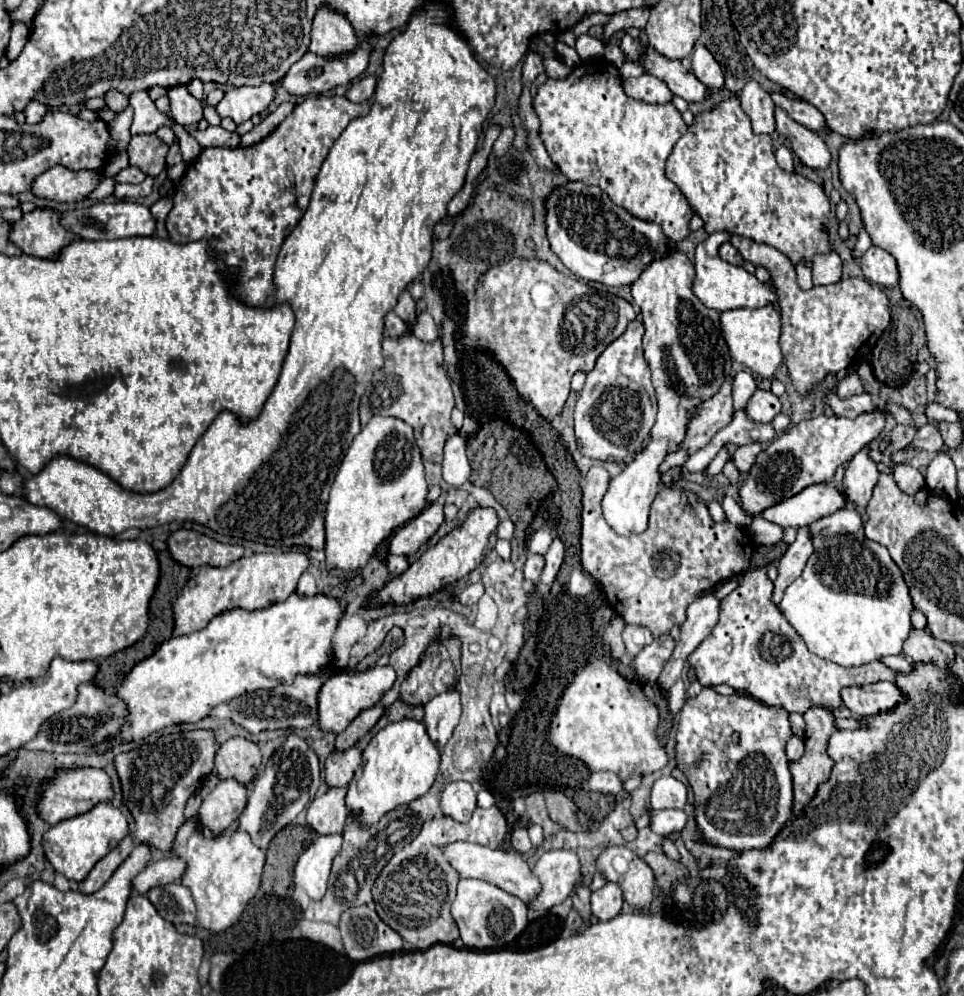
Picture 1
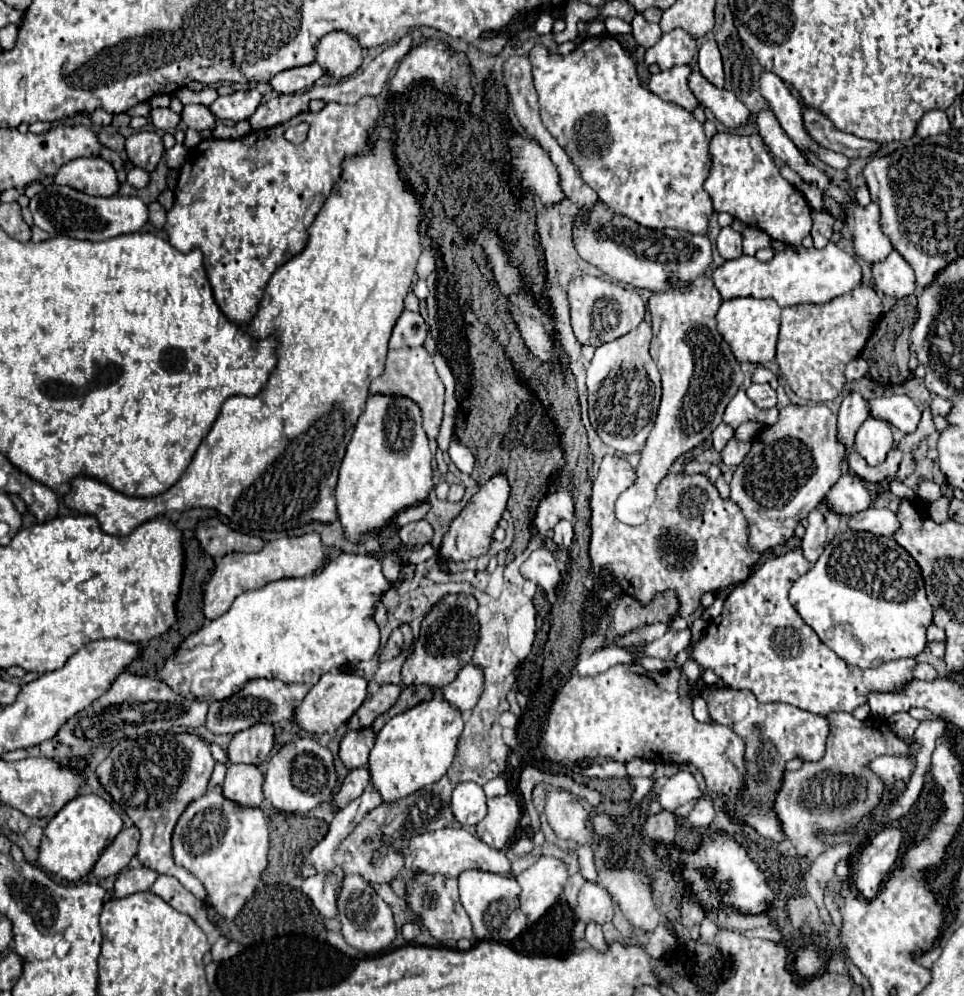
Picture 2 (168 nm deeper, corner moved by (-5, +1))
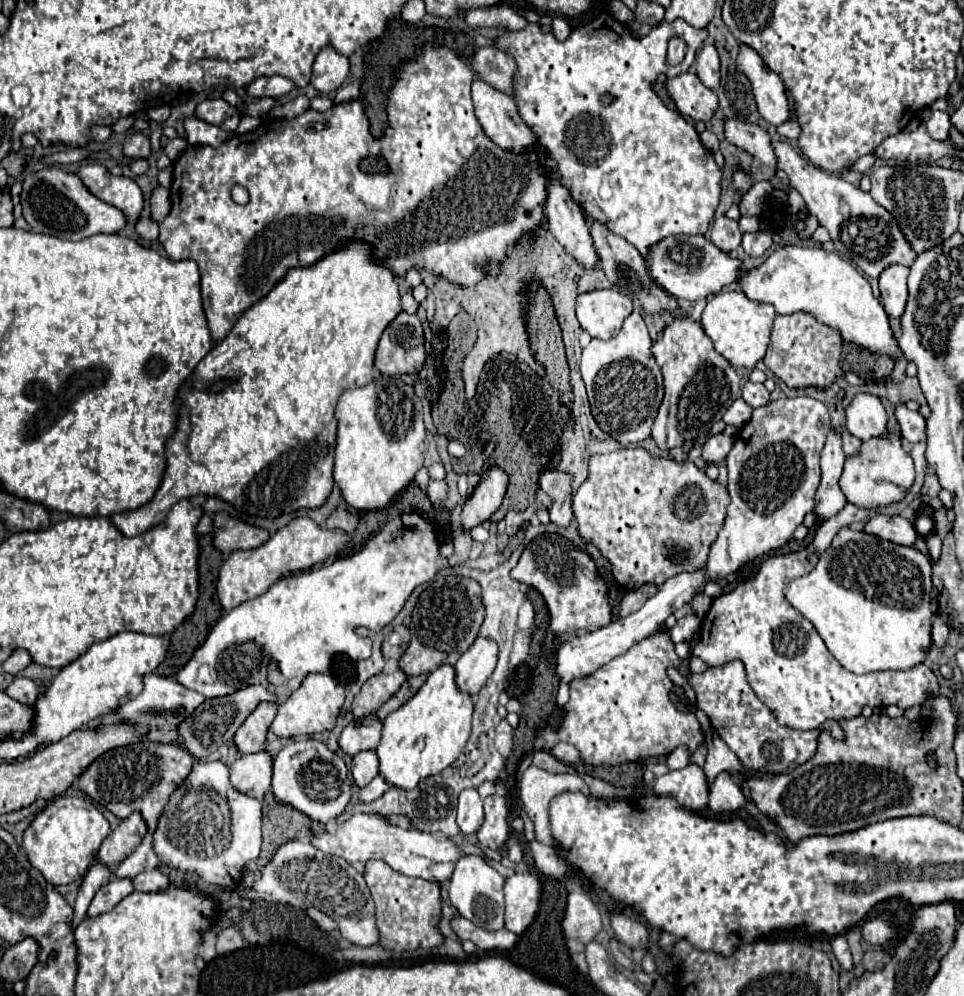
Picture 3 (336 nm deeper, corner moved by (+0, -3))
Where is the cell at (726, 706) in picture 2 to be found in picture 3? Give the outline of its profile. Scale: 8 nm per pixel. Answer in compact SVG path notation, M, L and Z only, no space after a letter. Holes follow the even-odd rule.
M736 660L726 666L708 668L702 674L692 674L688 682L696 692L698 708L706 712L714 730L746 768L782 774L792 772L814 756L820 730L792 730L788 726L780 726L772 710L768 710L768 706L764 706L750 688L742 662Z

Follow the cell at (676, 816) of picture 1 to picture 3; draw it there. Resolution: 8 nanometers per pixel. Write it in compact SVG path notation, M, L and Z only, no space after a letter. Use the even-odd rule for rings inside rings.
M722 772L710 792L708 798L708 810L712 814L724 814L724 812L734 812L746 804L746 798L740 790L740 786L734 782L734 778L728 772Z

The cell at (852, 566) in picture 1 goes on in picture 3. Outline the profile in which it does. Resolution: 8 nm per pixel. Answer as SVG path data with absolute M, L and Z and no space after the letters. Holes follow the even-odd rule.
M842 528L830 548L820 556L816 568L792 580L786 588L786 600L808 618L818 630L830 654L850 672L868 674L880 670L908 670L924 662L926 652L932 644L932 598L930 598L930 562L928 558L912 546L900 546L880 540L866 532L854 532ZM874 552L888 552L884 560L876 560Z

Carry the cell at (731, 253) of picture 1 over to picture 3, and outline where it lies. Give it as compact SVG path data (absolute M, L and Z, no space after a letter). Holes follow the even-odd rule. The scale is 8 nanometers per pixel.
M722 216L722 218L714 220L714 226L710 230L710 238L712 238L714 246L718 246L720 250L724 250L728 254L728 252L732 252L732 250L736 250L740 246L742 234L738 230L736 220L730 220L730 218Z

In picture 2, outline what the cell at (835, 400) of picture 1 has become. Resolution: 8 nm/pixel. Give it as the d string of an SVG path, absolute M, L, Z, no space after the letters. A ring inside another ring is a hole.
M883 396L869 402L869 410L877 418L885 418L885 422L897 426L905 434L917 430L921 420L921 410L913 404L909 396Z

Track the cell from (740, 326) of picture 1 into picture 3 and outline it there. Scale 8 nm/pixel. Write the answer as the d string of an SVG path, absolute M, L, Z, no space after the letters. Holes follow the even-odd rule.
M722 292L708 300L702 312L702 326L706 334L712 338L716 352L720 352L734 368L754 368L756 362L760 362L766 354L774 318L776 312L770 304L752 302L742 292Z

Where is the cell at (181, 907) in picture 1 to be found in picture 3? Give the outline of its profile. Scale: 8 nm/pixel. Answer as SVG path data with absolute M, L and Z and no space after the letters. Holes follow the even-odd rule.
M150 870L142 872L132 878L134 888L140 892L164 892L170 886L170 880L160 872L160 870Z

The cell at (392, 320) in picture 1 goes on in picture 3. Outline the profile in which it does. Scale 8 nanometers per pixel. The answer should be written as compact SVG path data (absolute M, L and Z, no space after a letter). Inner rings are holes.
M400 312L384 330L378 350L376 368L380 374L394 376L402 372L416 372L424 366L424 332L418 316Z

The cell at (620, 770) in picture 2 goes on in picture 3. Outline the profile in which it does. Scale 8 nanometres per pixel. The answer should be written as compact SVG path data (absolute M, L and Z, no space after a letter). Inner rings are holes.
M560 742L560 744L554 746L552 754L554 754L560 762L564 762L564 764L582 764L582 762L584 762L584 760L580 758L580 752L578 752L572 744Z

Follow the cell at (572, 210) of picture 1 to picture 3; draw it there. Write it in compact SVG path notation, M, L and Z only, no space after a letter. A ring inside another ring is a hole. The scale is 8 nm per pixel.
M702 234L668 236L660 240L656 246L648 248L644 262L648 266L648 276L652 278L652 282L656 282L670 296L692 300L692 302L708 298L714 292L720 292L722 286L736 282L738 276L742 274L740 260L734 260L722 250L718 250Z

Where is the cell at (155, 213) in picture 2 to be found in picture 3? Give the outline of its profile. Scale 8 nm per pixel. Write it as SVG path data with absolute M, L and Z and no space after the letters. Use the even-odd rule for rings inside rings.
M142 216L136 222L136 232L144 238L144 240L156 240L158 238L158 224L150 218L150 216Z

